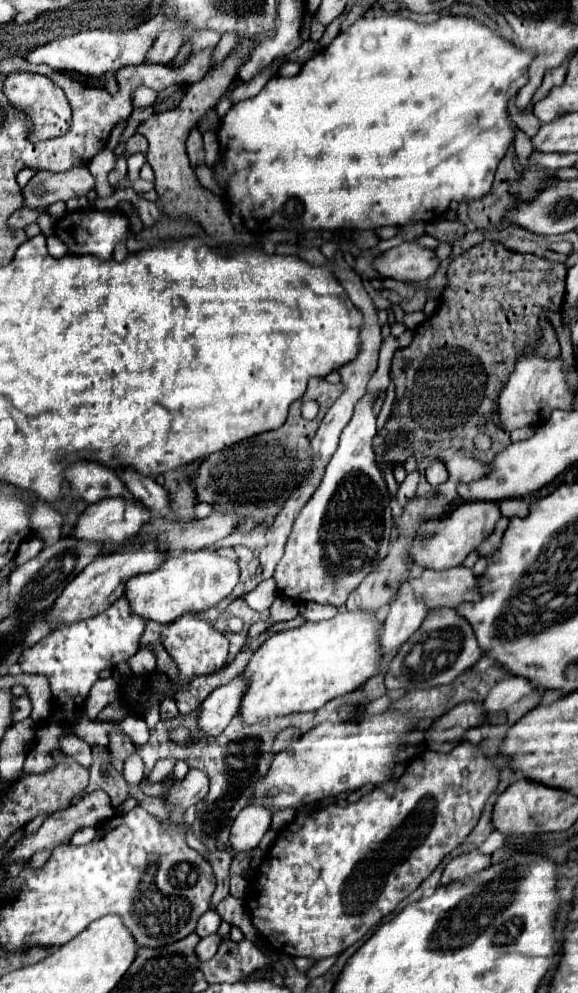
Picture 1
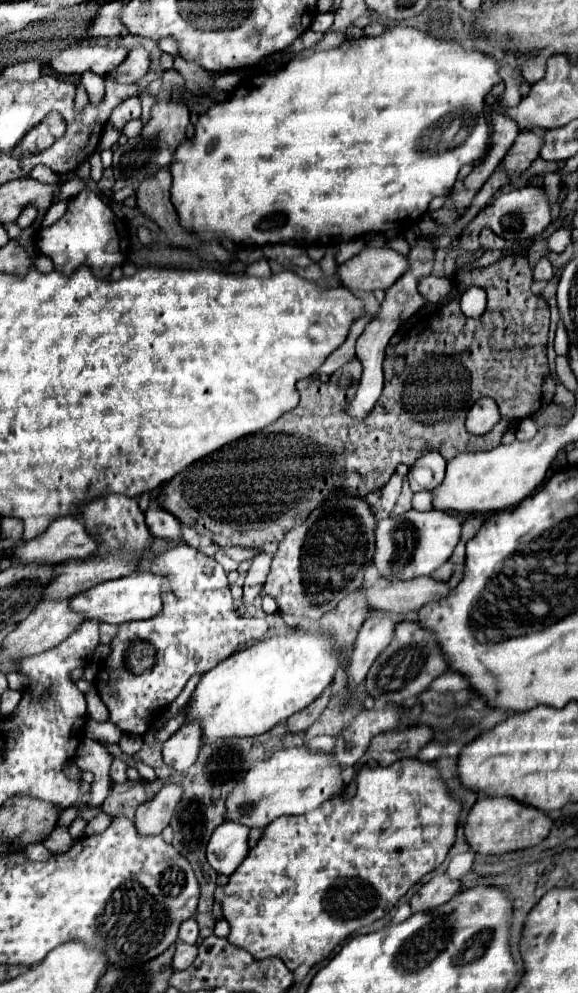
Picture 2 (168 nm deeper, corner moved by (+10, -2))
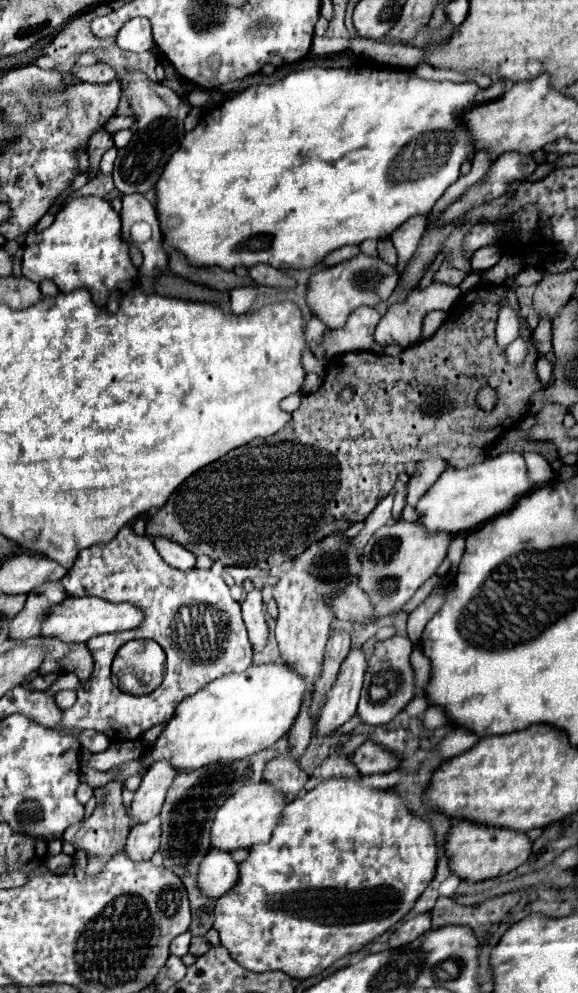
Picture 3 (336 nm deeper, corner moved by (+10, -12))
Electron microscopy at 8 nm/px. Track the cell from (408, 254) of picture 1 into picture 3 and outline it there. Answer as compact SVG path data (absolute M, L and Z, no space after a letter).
M358 254L346 262L340 262L336 266L324 268L310 276L308 280L308 292L306 302L310 312L320 318L328 328L342 328L346 324L350 312L360 306L376 306L380 302L386 302L392 292L396 290L400 280L400 274L394 270L394 266L386 264L378 256L366 256Z

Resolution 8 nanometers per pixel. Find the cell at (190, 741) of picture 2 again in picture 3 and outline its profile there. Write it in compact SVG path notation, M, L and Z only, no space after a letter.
M168 760L156 762L154 766L150 766L146 770L146 774L142 776L142 784L134 792L134 800L130 806L130 812L132 812L136 824L144 824L150 818L160 814L166 790L170 788L176 774L178 772L170 766Z

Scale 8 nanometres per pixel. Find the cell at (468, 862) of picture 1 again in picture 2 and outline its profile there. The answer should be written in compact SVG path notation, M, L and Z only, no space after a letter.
M446 872L436 874L430 882L426 882L410 900L412 912L424 912L430 908L448 902L456 892L460 892L460 880L452 880Z

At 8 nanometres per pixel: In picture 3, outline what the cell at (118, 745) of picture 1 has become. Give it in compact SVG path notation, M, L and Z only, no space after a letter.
M108 782L102 788L94 790L94 798L96 798L96 808L92 812L92 816L80 824L70 826L64 832L64 840L68 840L68 834L72 834L70 842L76 846L76 850L84 850L88 856L88 868L86 868L86 876L98 876L98 872L102 872L104 862L110 860L110 856L118 854L124 850L128 832L130 832L130 816L122 804L122 786L118 782Z

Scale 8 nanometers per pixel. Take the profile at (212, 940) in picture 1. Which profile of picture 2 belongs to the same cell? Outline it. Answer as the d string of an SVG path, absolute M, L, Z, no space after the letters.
M178 942L176 944L176 954L174 954L174 970L188 968L194 962L196 956L198 956L198 948L194 944Z

